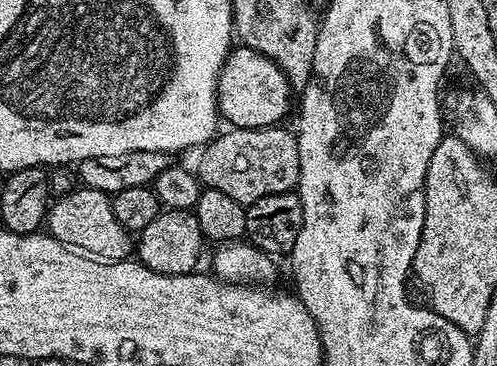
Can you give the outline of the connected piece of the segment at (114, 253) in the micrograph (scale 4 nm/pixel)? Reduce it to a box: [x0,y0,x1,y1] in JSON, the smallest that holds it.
[45,188,133,260]

